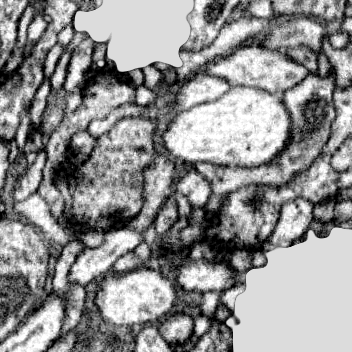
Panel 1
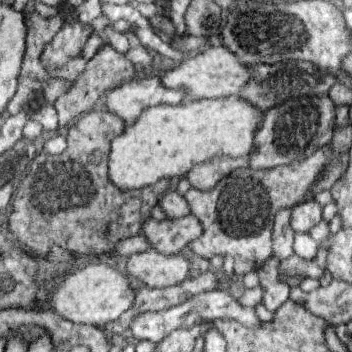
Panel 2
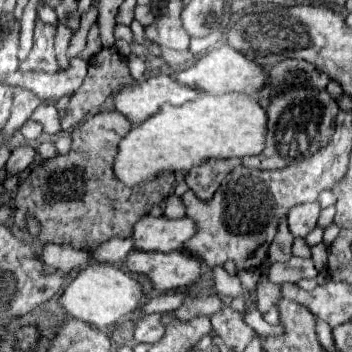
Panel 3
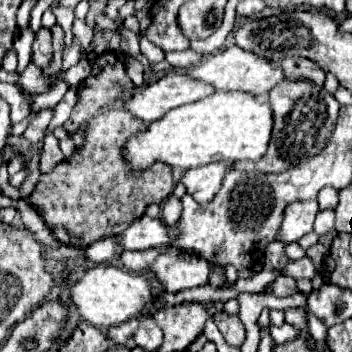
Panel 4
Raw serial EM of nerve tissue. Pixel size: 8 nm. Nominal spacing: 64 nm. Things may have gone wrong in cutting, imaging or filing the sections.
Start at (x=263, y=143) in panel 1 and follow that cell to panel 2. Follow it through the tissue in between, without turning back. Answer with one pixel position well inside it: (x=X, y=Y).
(x=164, y=142)

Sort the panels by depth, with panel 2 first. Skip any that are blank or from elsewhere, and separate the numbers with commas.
2, 3, 4, 1

